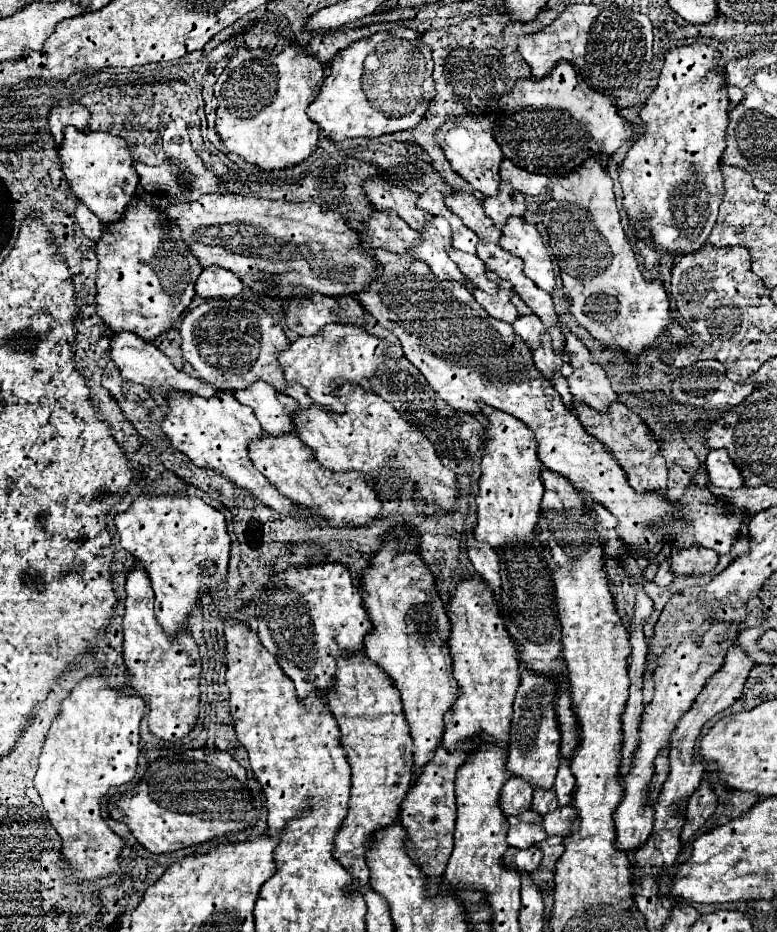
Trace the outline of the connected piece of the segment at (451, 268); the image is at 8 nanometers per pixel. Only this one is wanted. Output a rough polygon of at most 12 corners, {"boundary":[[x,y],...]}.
{"boundary":[[433,218],[413,254],[437,278],[477,286],[449,258],[451,226]]}

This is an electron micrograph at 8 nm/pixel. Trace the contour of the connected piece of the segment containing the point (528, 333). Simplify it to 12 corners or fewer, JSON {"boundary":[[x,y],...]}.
{"boundary":[[517,294],[513,330],[531,350],[541,344],[545,326]]}

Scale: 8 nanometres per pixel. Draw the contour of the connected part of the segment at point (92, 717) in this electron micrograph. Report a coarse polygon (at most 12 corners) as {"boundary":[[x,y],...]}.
{"boundary":[[81,680],[35,788],[77,882],[125,840],[101,798],[133,780],[145,702]]}

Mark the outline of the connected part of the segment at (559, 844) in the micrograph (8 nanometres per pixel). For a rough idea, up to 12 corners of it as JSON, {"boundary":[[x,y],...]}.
{"boundary":[[547,836],[543,850],[543,866],[553,870],[563,854],[563,838]]}

